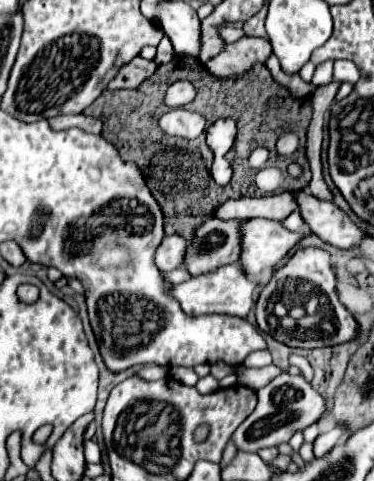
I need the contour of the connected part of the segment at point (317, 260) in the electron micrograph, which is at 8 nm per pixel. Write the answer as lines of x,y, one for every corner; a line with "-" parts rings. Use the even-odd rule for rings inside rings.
314,247
298,249
274,271
272,279
260,287
260,295
256,299
256,323
276,341
302,349
346,343
356,337
358,329
350,311
338,301
330,255

